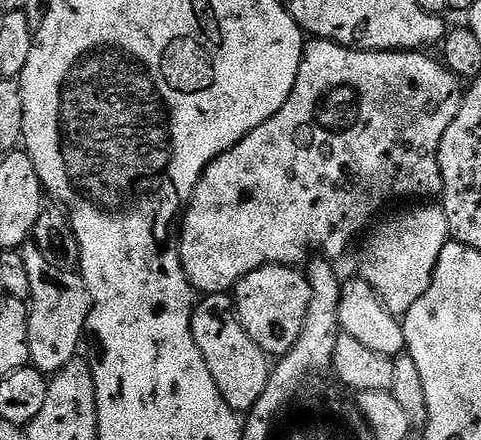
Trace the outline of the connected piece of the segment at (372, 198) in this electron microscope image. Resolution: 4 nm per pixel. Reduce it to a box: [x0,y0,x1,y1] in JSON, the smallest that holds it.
[177,38,465,296]

